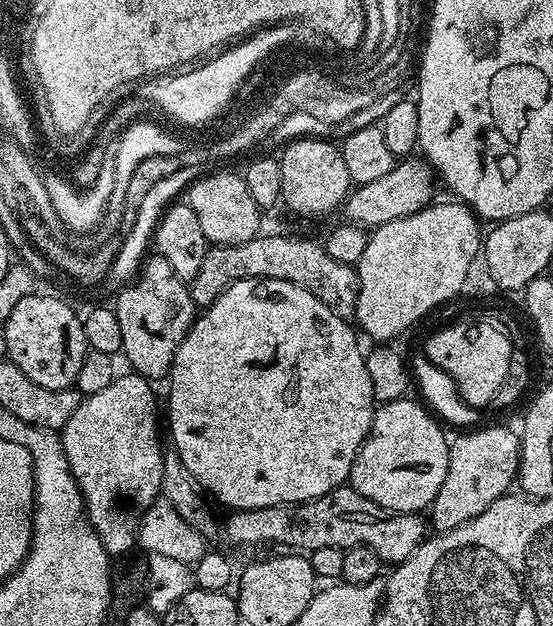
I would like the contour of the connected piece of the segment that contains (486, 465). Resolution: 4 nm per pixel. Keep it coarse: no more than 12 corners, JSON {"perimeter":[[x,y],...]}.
{"perimeter":[[501,425],[453,437],[427,517],[446,533],[510,492],[521,438]]}

